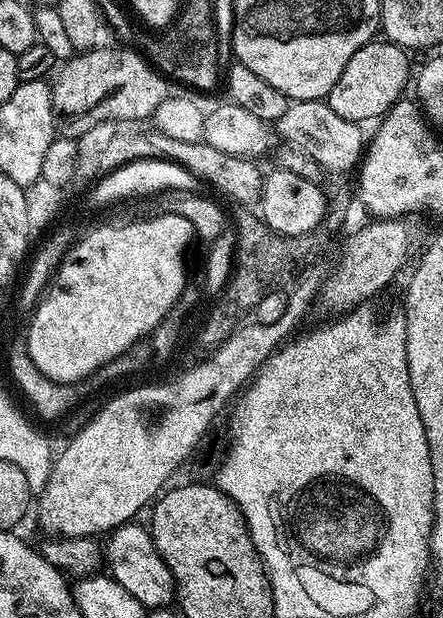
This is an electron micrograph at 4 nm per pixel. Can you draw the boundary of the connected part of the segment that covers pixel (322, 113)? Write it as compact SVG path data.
M303 99L290 102L287 113L278 119L276 130L285 134L284 138L294 142L299 150L310 154L326 172L349 171L358 166L367 146L367 135L364 135L362 124L347 121L347 117L339 117L328 102L320 99Z

